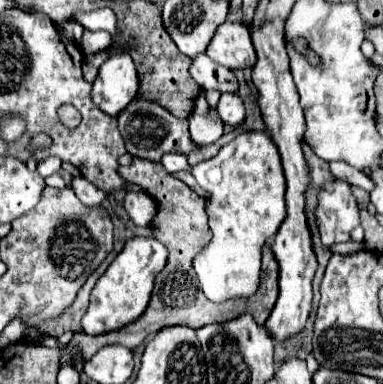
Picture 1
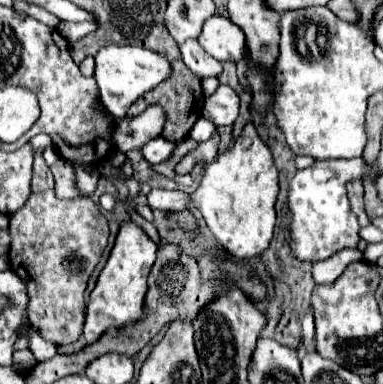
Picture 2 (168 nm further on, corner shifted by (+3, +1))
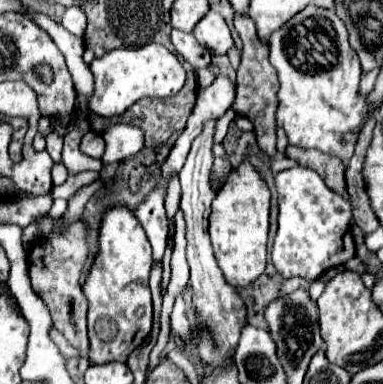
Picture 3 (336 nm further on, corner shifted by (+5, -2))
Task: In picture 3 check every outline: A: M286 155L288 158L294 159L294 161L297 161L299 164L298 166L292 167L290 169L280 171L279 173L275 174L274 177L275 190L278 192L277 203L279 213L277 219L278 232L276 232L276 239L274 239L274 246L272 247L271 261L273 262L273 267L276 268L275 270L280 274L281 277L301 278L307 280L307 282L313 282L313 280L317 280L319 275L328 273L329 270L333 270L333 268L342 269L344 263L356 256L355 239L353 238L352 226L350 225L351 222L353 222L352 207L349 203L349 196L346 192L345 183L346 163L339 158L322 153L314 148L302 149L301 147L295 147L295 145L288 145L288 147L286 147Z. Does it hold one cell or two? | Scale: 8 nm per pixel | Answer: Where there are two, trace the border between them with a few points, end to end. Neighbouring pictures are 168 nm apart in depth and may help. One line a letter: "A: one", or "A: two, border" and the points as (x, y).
A: two, border (298, 164), (312, 168), (330, 188), (348, 200)

